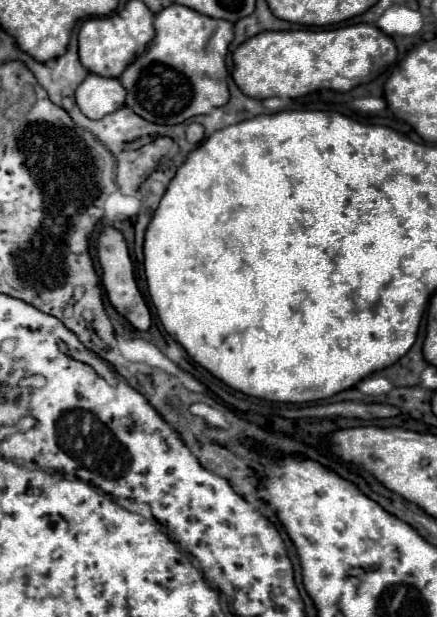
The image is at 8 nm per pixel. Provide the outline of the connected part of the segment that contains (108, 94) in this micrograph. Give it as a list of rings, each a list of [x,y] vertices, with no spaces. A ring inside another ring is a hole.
[[[89,73],[77,87],[75,99],[85,117],[103,119],[125,105],[125,87],[121,87],[119,79],[105,79]]]

